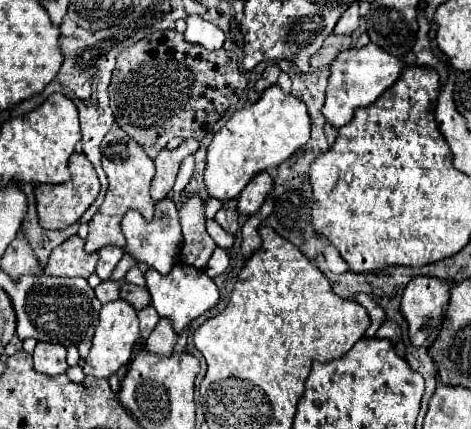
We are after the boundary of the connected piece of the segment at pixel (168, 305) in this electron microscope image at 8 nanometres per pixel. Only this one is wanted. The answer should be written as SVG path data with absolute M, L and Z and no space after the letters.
M176 265L170 275L160 275L158 271L146 273L146 289L152 297L152 307L158 311L160 317L166 317L172 321L174 331L180 335L196 317L206 313L218 303L218 287L214 281L202 271L194 269L190 265Z

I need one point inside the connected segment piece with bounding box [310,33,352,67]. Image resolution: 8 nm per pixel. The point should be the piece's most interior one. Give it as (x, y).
(334, 43)

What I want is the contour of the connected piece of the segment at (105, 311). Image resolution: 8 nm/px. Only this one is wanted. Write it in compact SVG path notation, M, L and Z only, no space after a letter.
M116 299L112 303L102 305L100 309L100 321L96 327L96 333L92 337L92 349L86 357L84 365L84 375L94 375L94 377L110 377L114 375L122 365L128 365L132 361L132 349L136 339L140 337L138 331L138 315L136 309L130 307L130 303Z

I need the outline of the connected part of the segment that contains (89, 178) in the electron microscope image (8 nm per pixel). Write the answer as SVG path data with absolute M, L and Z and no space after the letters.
M74 153L70 157L70 181L62 185L36 185L36 209L38 209L38 219L44 229L66 229L68 225L76 223L82 213L96 201L98 191L100 191L100 181L96 177L96 171L92 163L82 155Z

